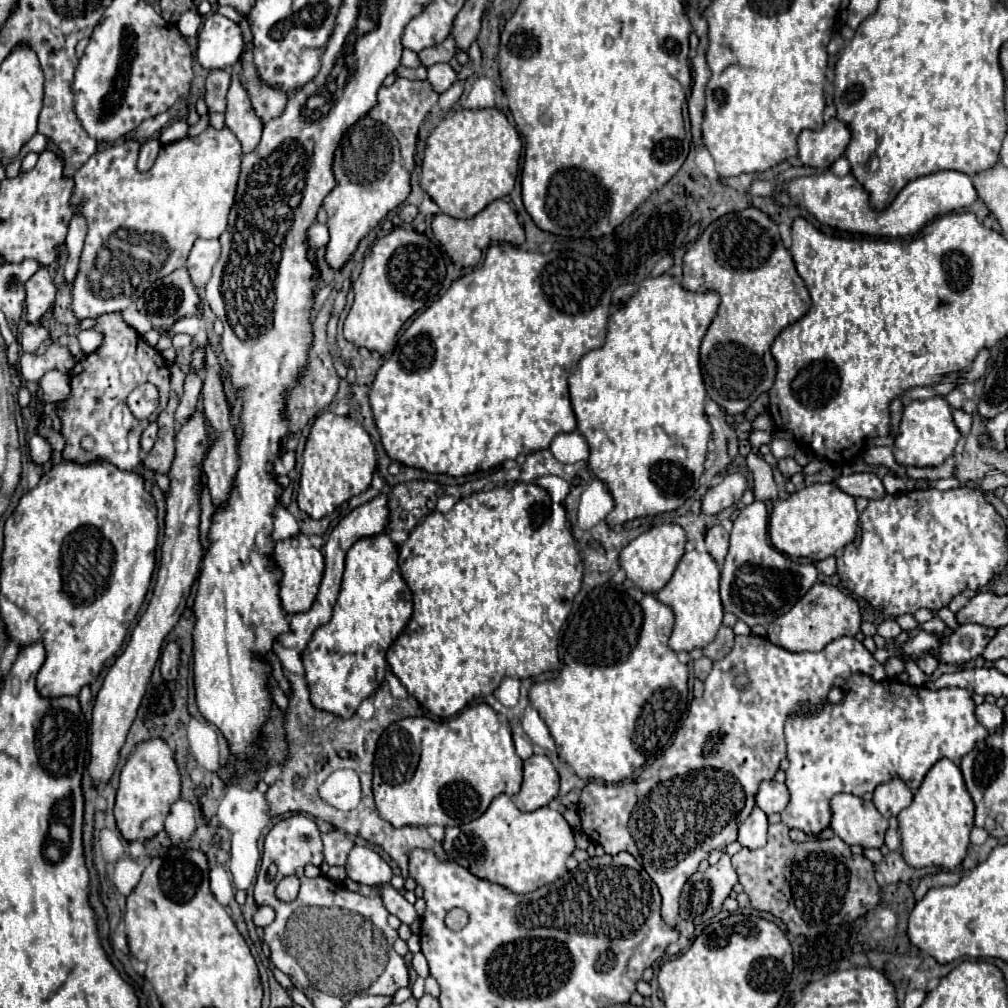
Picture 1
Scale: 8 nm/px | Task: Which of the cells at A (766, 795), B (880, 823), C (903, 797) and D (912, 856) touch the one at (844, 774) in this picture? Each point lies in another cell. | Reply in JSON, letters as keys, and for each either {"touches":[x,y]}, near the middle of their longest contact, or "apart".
{"A":{"touches":[789,796]},"B":{"touches":[833,798]},"C":{"touches":[894,779]},"D":{"touches":[933,766]}}

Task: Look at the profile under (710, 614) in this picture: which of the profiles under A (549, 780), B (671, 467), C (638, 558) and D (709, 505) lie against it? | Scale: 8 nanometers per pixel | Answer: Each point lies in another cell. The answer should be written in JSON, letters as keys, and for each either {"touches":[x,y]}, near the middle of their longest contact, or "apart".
{"A":"apart","B":"apart","C":{"touches":[673,573]},"D":"apart"}

